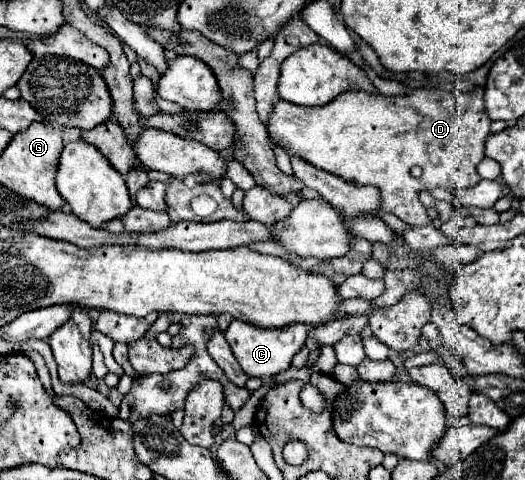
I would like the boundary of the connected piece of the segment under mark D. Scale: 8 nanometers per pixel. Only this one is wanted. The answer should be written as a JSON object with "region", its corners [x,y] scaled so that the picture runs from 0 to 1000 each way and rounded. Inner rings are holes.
{"region":[[[771,181],[771,198],[760,202],[699,190],[657,190],[657,198],[646,198],[619,223],[566,223],[562,215],[535,206],[512,240],[509,269],[550,323],[570,323],[600,348],[642,360],[646,369],[676,377],[680,385],[714,385],[726,398],[726,431],[733,440],[756,448],[779,469],[810,469],[810,431],[798,419],[798,398],[848,390],[867,402],[878,394],[897,394],[916,377],[909,344],[924,327],[920,315],[931,281],[931,256],[920,181],[905,181],[893,194],[844,194],[821,181],[794,181],[787,190],[783,181]],[[787,344],[806,352],[806,369],[783,369],[779,352]]]}

